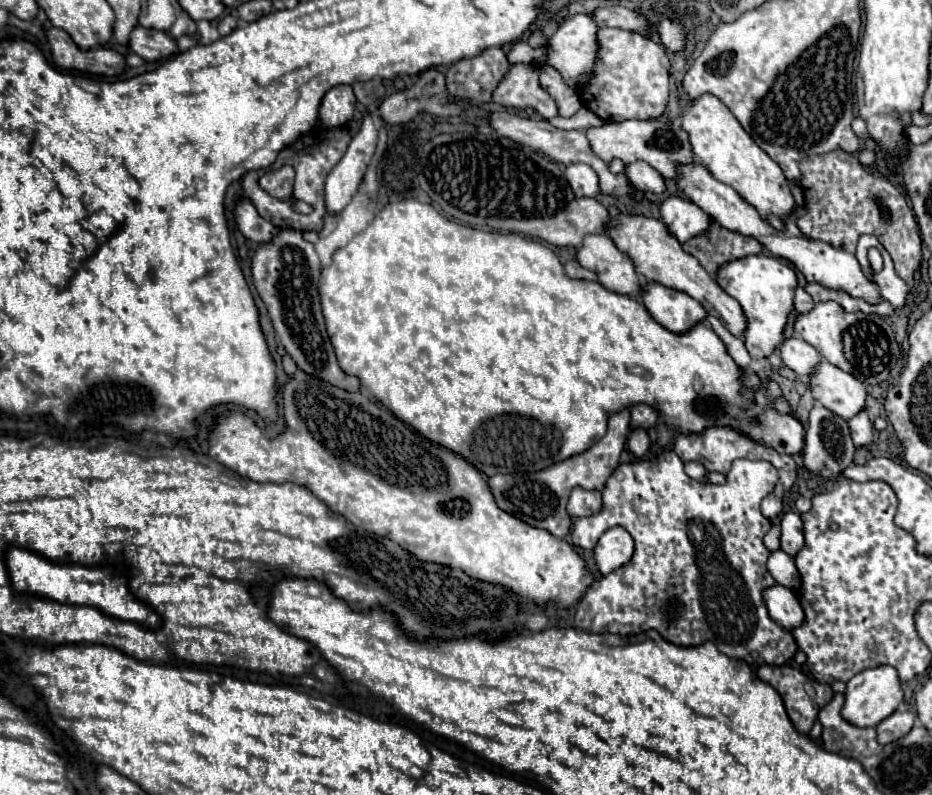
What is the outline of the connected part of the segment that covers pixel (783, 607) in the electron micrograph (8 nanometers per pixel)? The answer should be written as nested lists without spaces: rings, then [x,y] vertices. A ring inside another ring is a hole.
[[[782,585],[770,587],[770,589],[764,591],[764,599],[766,599],[766,605],[768,605],[770,617],[778,625],[782,625],[782,629],[792,631],[798,625],[802,625],[802,621],[804,621],[802,607],[800,607],[796,595],[790,589],[786,589]]]

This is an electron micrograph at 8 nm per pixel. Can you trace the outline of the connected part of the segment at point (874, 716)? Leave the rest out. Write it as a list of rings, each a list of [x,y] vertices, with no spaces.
[[[880,665],[874,669],[864,669],[858,675],[854,675],[846,685],[846,703],[842,709],[842,717],[856,727],[876,727],[882,719],[890,717],[902,701],[904,691],[894,667]]]

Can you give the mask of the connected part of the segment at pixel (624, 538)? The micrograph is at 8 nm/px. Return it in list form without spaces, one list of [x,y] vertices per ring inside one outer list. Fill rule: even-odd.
[[[622,527],[608,529],[594,547],[594,561],[602,575],[614,571],[616,567],[622,567],[630,561],[634,553],[634,541],[630,533]]]

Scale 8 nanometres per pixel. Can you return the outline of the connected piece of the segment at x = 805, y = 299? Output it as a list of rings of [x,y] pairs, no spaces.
[[[798,287],[798,289],[796,289],[794,307],[796,307],[796,311],[798,311],[798,313],[804,313],[804,311],[808,311],[808,309],[812,309],[812,307],[814,307],[812,297],[810,297],[802,287]]]

